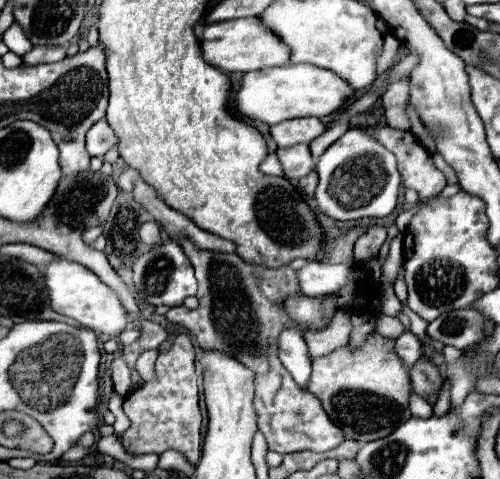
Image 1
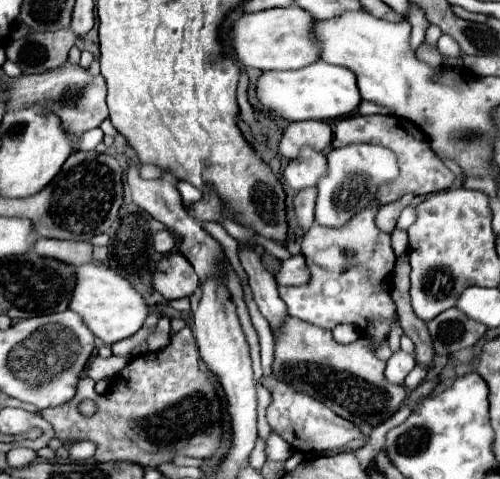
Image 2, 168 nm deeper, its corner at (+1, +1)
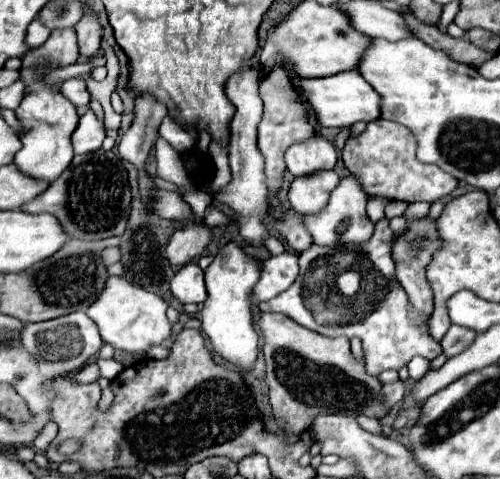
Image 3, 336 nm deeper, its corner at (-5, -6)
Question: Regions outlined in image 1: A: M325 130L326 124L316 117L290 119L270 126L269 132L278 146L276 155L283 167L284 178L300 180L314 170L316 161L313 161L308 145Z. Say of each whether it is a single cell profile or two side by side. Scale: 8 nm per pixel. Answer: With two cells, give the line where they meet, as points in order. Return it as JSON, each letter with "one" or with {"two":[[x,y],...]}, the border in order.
{"A":{"two":[[308,144],[302,142],[278,148]]}}

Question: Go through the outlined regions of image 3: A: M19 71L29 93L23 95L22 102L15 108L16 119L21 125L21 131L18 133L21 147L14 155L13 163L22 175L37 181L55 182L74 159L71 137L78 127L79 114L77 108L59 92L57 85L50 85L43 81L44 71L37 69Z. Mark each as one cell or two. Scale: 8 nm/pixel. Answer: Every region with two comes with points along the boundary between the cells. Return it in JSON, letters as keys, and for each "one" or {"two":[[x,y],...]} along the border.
{"A":"one"}

